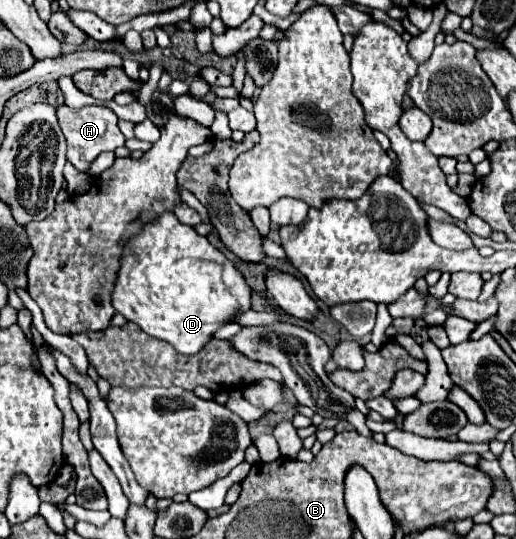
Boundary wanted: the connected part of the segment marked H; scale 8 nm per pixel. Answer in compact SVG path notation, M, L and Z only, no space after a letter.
M67 105L57 107L57 117L61 131L67 139L67 161L71 161L79 171L87 171L89 163L103 151L115 151L125 143L123 133L117 127L117 115L109 107L87 105L81 109L71 109Z

